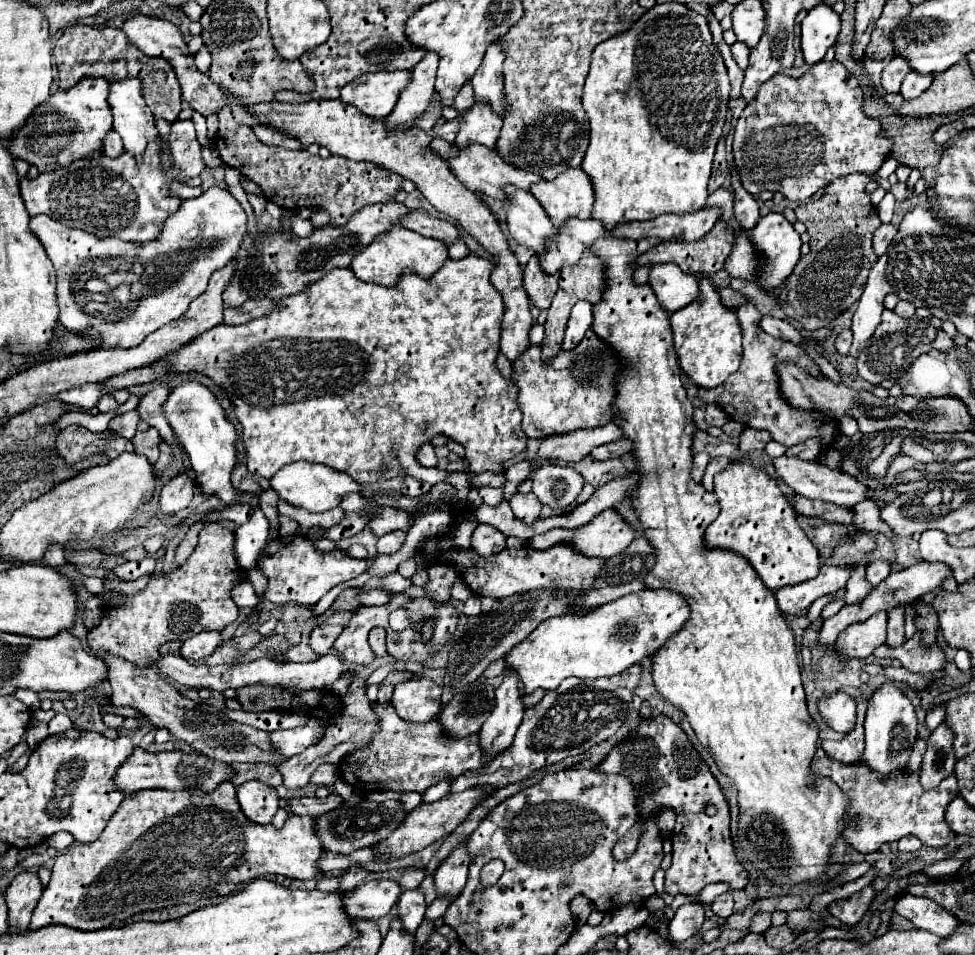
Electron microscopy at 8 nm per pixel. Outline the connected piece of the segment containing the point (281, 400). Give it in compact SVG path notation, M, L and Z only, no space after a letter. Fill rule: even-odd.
M470 253L458 261L446 259L446 263L430 279L422 279L418 273L406 271L398 279L398 283L392 287L372 285L372 283L368 285L368 283L356 279L356 275L350 269L334 269L334 271L328 271L316 283L304 287L300 293L278 299L276 301L278 309L272 311L270 315L260 317L260 319L252 319L246 325L238 325L238 327L224 325L224 323L216 325L216 327L208 329L206 333L198 335L196 339L192 339L190 343L186 343L182 349L166 353L162 359L158 359L146 367L138 367L138 369L132 369L130 373L126 371L122 375L108 379L108 381L102 381L102 389L106 393L114 393L118 389L128 389L134 385L146 385L146 383L162 379L166 375L174 375L174 373L196 371L196 373L206 375L208 379L212 379L222 389L222 393L232 401L232 405L238 407L238 419L242 425L242 441L246 445L248 469L260 477L266 477L266 479L270 479L280 467L294 463L294 461L300 461L300 459L306 459L312 463L322 463L322 465L334 467L336 471L346 471L358 483L380 483L386 479L394 479L398 475L400 477L410 475L418 481L426 481L433 486L444 481L450 472L420 465L416 461L416 451L422 443L430 441L436 433L442 433L454 441L460 441L460 445L466 449L466 457L470 461L470 467L476 473L490 471L494 475L502 475L504 473L504 461L522 453L526 439L524 439L524 431L520 429L522 411L518 409L518 403L516 403L518 389L510 381L502 379L502 373L496 369L496 357L500 353L500 323L502 323L502 315L504 315L504 303L502 303L502 295L490 283L490 271L492 269L494 269L492 261Z

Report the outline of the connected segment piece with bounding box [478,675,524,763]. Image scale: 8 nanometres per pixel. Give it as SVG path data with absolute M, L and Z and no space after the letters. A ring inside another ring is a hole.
M504 675L504 683L496 689L496 707L490 717L484 721L478 737L484 753L484 761L496 759L506 751L516 735L516 729L522 721L522 693L518 691L518 681L514 675Z

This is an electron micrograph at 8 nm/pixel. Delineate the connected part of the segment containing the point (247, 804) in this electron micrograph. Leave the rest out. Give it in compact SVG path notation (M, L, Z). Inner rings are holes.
M248 781L238 787L238 803L244 815L260 825L272 823L272 817L278 811L278 793L274 787L260 781Z

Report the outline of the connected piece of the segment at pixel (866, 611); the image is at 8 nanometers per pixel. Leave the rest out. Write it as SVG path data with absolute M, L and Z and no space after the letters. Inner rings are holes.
M922 561L922 563L914 565L914 567L892 571L878 587L874 587L870 591L870 595L866 595L866 599L862 599L860 603L854 603L854 605L844 605L834 617L826 619L822 629L820 629L820 643L832 645L838 639L838 633L844 631L848 625L866 621L870 615L874 615L878 611L890 611L890 609L894 609L898 605L910 605L914 599L920 599L922 595L926 595L930 591L938 591L942 581L946 577L950 577L950 575L952 575L952 571L950 571L950 567L946 567L946 563L926 563L926 561Z

